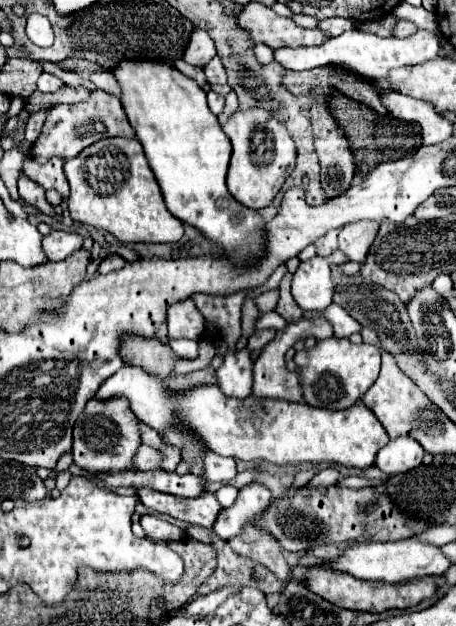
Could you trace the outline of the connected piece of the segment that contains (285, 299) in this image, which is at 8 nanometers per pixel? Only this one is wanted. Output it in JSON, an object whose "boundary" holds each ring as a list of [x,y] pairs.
{"boundary":[[[291,274],[283,276],[279,290],[281,290],[281,296],[279,296],[279,304],[277,304],[275,312],[277,312],[279,316],[283,316],[285,320],[299,320],[299,318],[303,316],[303,312],[301,312],[301,308],[293,302],[293,296],[291,296]]]}

